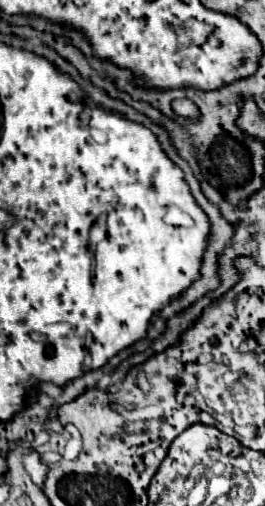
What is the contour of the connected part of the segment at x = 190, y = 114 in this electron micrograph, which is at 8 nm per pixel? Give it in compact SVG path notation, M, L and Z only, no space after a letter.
M174 100L172 106L174 106L174 112L178 112L178 114L184 116L184 118L194 118L194 116L198 116L198 110L196 110L196 106L194 106L190 100Z

